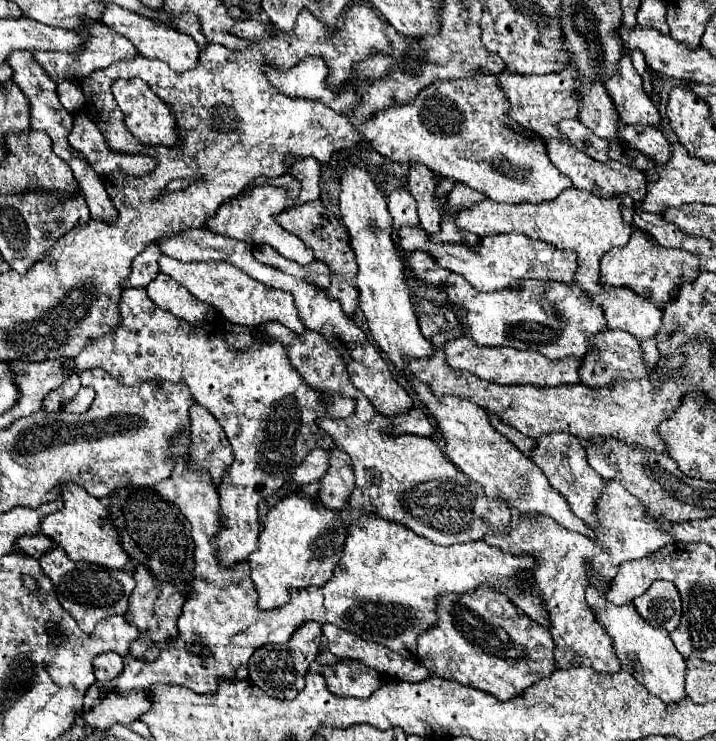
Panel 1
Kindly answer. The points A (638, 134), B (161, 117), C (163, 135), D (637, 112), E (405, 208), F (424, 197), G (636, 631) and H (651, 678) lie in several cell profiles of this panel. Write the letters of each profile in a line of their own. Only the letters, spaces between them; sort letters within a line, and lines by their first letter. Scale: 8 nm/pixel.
A
B C
D
E
F
G H

